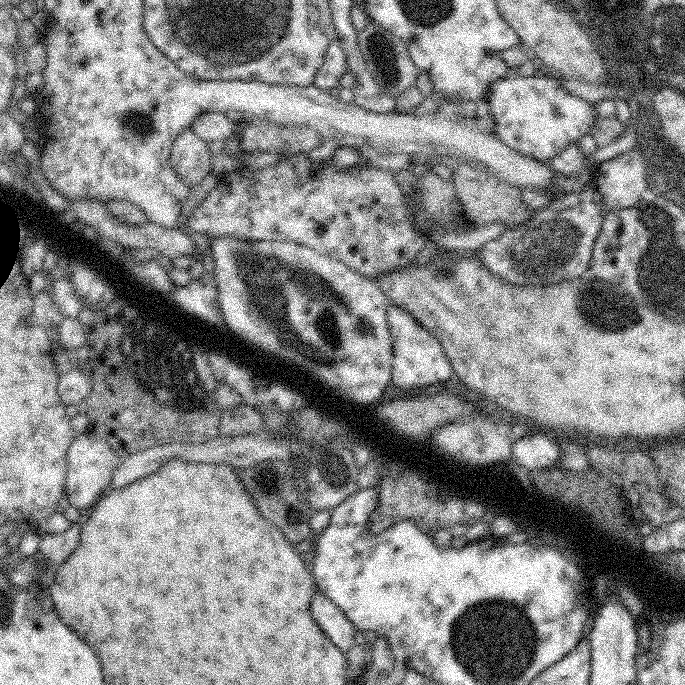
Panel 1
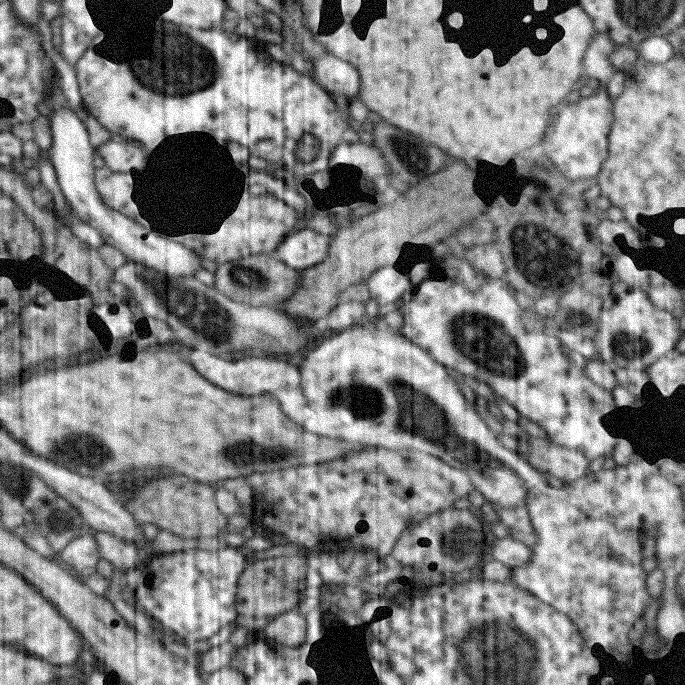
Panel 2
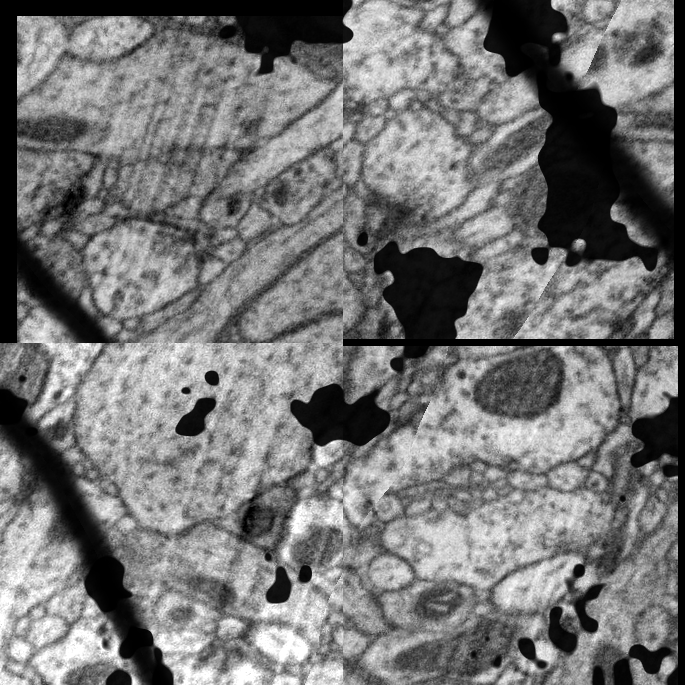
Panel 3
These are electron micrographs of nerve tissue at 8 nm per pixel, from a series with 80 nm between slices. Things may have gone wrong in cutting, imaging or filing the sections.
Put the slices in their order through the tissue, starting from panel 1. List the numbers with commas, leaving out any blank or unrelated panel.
1, 2, 3

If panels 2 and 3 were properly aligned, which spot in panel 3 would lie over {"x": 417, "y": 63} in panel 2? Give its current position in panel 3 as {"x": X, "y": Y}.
{"x": 256, "y": 431}

